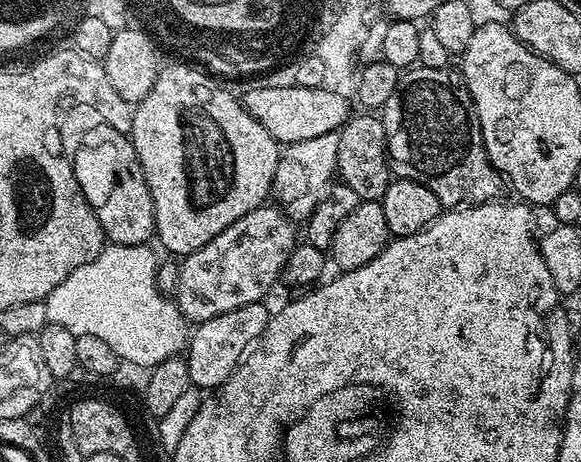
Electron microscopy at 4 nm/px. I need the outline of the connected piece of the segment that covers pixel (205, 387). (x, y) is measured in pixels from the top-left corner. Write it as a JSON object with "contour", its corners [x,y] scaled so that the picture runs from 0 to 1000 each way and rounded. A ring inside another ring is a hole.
{"contour":[[[453,654],[420,658],[417,667],[401,667],[401,675],[380,675],[380,684],[367,684],[367,693],[344,697],[327,716],[318,773],[332,835],[349,848],[363,848],[394,823],[422,753],[429,753],[429,745],[435,745],[463,701],[468,673],[456,665]]]}

